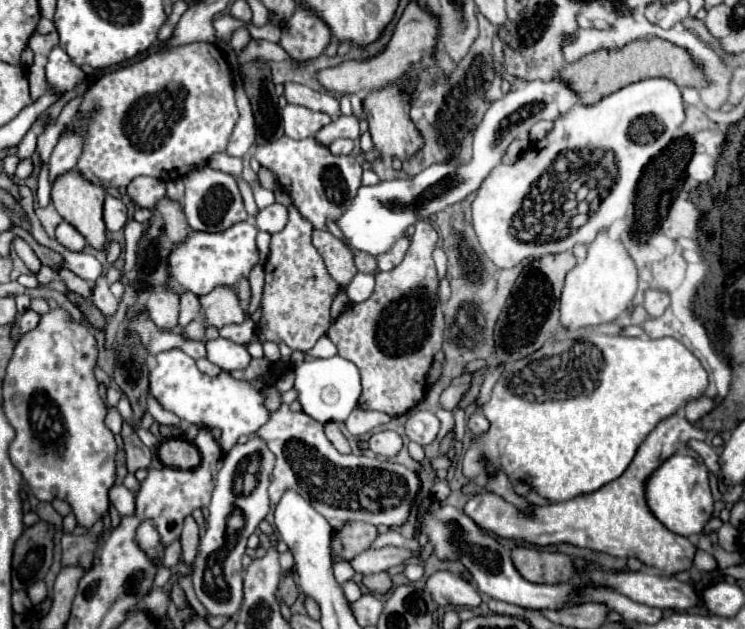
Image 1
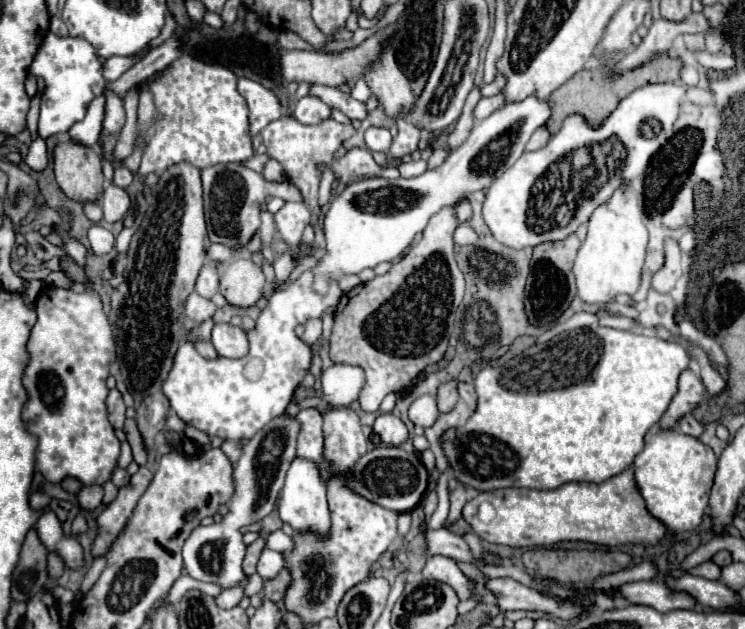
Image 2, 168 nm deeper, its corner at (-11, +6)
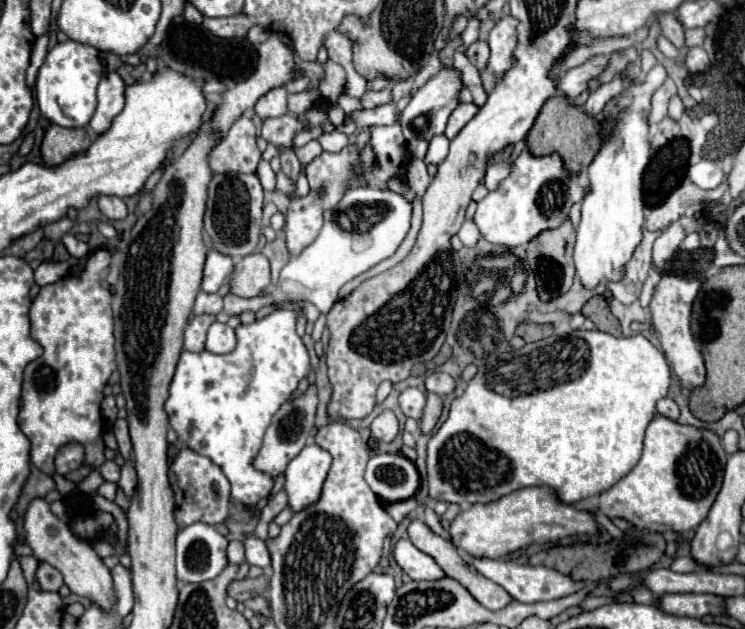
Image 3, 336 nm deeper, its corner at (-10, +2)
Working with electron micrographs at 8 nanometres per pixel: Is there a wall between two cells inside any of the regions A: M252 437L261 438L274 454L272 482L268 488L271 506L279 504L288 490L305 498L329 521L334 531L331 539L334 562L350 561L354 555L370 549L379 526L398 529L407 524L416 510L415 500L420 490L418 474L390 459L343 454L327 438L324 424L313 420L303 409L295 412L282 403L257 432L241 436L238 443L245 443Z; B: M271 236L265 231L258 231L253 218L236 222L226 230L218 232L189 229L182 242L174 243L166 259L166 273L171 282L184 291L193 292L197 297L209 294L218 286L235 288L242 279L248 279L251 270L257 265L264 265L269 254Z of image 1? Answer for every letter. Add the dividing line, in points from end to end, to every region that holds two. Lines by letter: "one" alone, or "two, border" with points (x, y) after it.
A: two, border (377, 527), (364, 521), (352, 520), (334, 533)
B: two, border (258, 231), (255, 243), (260, 262)

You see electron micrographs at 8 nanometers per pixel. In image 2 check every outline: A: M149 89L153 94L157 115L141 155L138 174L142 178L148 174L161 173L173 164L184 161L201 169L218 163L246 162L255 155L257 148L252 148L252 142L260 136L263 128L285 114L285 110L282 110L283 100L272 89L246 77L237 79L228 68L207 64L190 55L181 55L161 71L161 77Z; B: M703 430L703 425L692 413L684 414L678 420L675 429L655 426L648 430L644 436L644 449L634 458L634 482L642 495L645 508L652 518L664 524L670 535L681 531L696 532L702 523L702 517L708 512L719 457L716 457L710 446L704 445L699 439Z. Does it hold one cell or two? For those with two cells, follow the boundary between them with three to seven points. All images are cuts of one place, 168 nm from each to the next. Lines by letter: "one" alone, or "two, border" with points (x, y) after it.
A: two, border (237, 79), (236, 90), (248, 108), (249, 133), (255, 138)
B: two, border (674, 429), (686, 433), (698, 438)

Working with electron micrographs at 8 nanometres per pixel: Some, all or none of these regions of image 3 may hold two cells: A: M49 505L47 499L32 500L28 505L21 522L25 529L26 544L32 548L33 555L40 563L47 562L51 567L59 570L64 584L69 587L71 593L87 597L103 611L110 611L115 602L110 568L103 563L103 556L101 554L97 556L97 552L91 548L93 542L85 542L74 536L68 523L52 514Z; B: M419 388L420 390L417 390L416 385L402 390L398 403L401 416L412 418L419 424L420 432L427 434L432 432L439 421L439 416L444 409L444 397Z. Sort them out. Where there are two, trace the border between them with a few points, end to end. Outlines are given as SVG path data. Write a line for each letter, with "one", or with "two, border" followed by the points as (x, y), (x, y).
A: one
B: two, border (426, 392), (422, 417), (419, 423)

